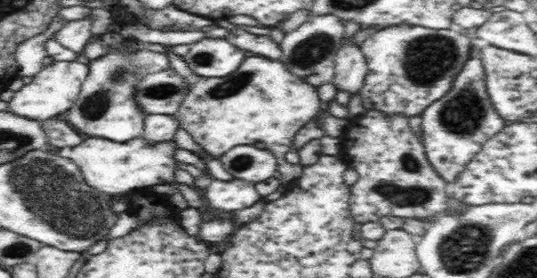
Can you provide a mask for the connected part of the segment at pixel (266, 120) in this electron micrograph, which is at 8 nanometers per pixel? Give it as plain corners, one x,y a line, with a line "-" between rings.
166,46
166,52
171,65
171,70
177,73
185,83
185,97
181,99
176,113
177,123
189,135
195,139
196,151
199,158
206,164
209,160
215,160
240,145
257,145
263,143
277,160
277,170
281,173
280,183
284,186
297,179
303,172
302,165
291,164
285,158
285,153
291,147
291,141
295,133
309,123
315,113
319,111
319,94
317,88
305,82
301,77
296,77
287,71
283,62
272,60
263,56
247,55
239,69
227,77
207,78
196,75
185,63
184,58
176,55
170,47

